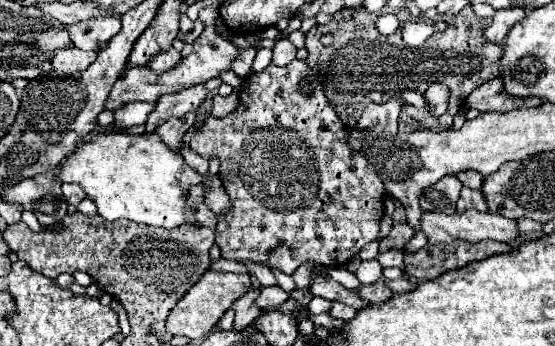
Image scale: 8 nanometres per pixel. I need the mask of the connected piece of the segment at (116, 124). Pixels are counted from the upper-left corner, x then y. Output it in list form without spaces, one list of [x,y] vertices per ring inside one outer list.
[[[131,102],[123,108],[115,110],[115,120],[113,120],[113,130],[127,130],[135,124],[145,124],[149,114],[153,112],[155,104],[145,104],[145,102]]]

